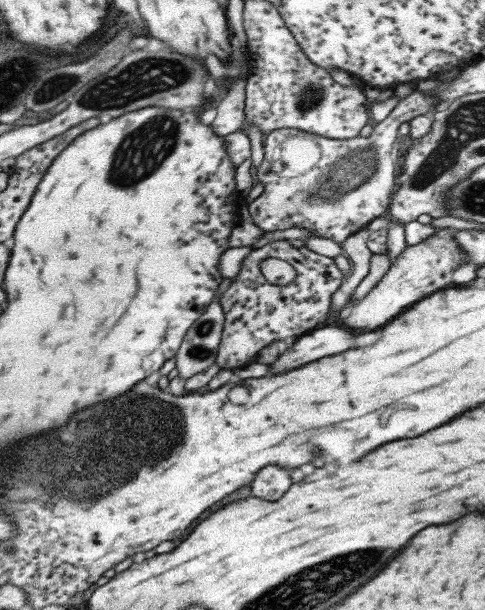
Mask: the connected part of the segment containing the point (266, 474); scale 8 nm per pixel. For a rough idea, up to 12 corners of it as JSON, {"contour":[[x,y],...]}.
{"contour":[[267,466],[251,496],[279,500],[293,484],[290,470]]}

